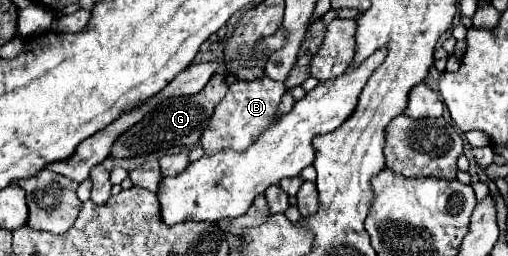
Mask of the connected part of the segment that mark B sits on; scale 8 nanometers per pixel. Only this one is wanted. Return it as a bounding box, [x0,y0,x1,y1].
[199,77,287,155]

